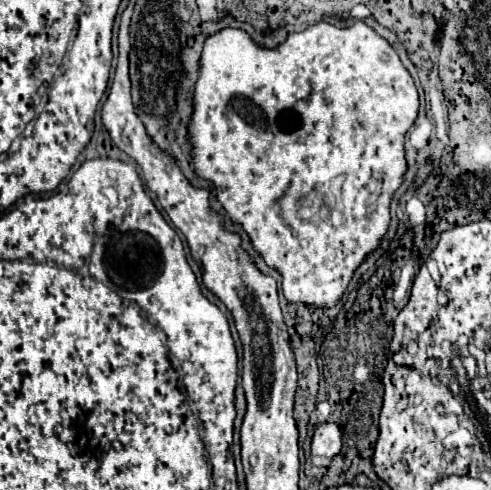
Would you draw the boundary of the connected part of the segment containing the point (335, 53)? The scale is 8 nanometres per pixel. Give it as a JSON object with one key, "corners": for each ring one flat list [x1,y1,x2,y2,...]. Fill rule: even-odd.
{"corners":[[322,22,318,26,306,28,304,32,290,34,286,42,282,42,276,50,260,48,250,40,246,32,236,28,226,28,212,34,204,44,200,78,196,82,196,92,194,92,194,104,196,108,192,114,192,128,188,130,188,134,192,140,192,158,198,176,214,182,216,198,224,206,228,216,234,222,242,224,254,248,264,256,266,264,276,268,284,276,284,296,290,302,314,304,320,308,334,306,342,298,354,270,362,264,366,254,378,248,382,236,386,234,390,226,390,214,388,214,390,200,394,190,402,184,402,174,406,172,404,134,418,116,418,92,412,76,402,66,394,48,364,22,356,22,350,28,334,28],[280,200,290,202,286,206,292,208,292,214,282,216]]}

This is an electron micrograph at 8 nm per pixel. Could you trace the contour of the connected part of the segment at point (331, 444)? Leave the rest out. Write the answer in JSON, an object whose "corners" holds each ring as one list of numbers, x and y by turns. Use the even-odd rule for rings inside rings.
{"corners":[[324,422,316,428,312,436,312,456,336,456,342,448,340,428,332,422]]}

